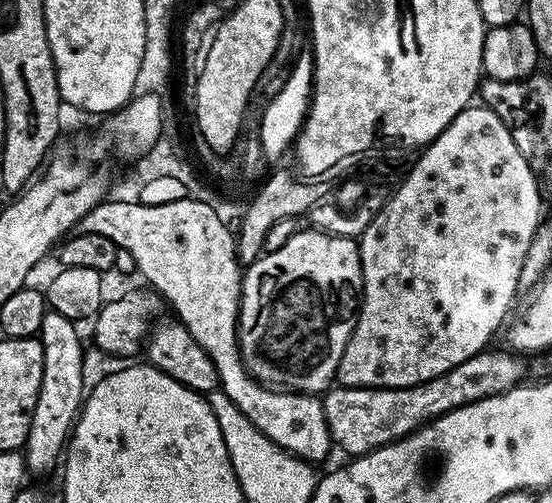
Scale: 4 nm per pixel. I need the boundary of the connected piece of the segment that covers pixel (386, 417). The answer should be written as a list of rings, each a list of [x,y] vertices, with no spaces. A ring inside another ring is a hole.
[[[484,350],[477,353],[473,358],[461,362],[453,370],[441,374],[432,380],[426,380],[420,384],[414,384],[408,388],[345,388],[335,386],[322,397],[323,409],[325,410],[325,422],[329,426],[329,434],[336,445],[339,444],[348,453],[348,457],[364,456],[375,448],[391,444],[394,440],[402,440],[411,432],[416,432],[423,425],[443,416],[446,412],[452,412],[454,408],[460,408],[466,404],[472,404],[478,400],[484,400],[490,396],[500,396],[503,392],[514,388],[526,381],[527,364],[522,355],[514,351],[491,352]]]

